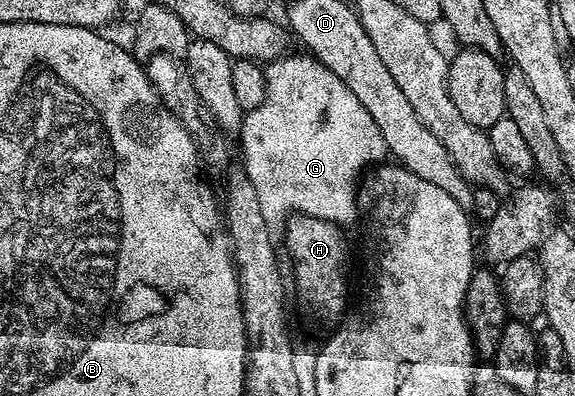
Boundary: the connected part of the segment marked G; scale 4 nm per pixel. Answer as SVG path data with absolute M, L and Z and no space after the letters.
M286 53L264 68L263 101L242 118L239 128L241 151L245 154L243 166L251 177L251 185L255 185L266 223L276 224L276 219L289 211L346 225L359 212L357 178L364 167L372 168L384 160L381 158L386 158L385 142L371 113L359 105L359 97L355 97L355 93L351 93L351 89L347 89L347 85L318 59L308 53L300 54Z

